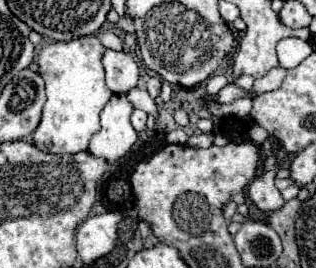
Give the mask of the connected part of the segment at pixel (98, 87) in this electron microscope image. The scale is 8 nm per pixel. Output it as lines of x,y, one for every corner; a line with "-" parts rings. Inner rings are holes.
95,35
79,37
67,43
45,43
39,49
39,73
45,79
47,103
41,123
33,133
35,147
45,153
79,153
89,147
89,139
101,129
99,113
105,107
111,91
105,85
101,57
105,47

